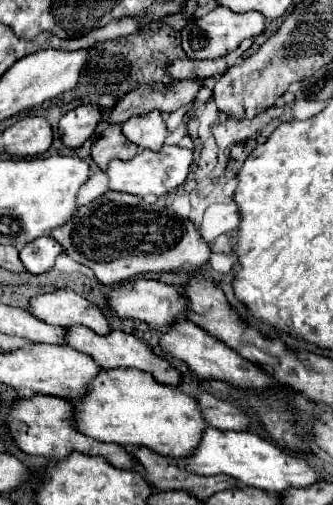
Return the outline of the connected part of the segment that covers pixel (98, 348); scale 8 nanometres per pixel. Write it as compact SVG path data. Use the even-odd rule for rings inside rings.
M71 325L67 327L67 341L63 341L65 345L73 347L79 353L89 355L93 361L97 361L97 365L101 369L115 369L115 367L131 367L131 369L139 369L145 373L151 373L155 381L161 381L163 385L171 385L177 387L181 383L181 375L177 369L171 367L169 361L157 357L141 339L127 335L123 331L111 331L109 335L97 335L91 329L83 327L83 325Z

